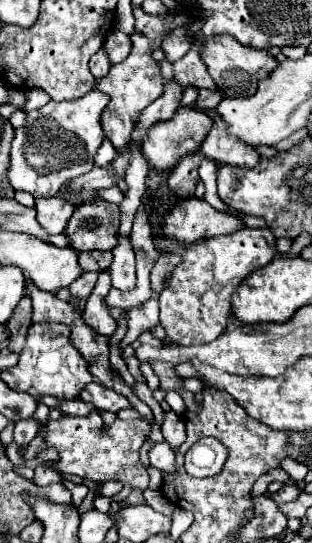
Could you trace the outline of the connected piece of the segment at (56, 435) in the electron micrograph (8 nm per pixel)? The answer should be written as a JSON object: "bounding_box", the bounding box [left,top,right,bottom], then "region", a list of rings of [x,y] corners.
{"bounding_box":[27,410,151,490],"region":[[[93,410],[89,416],[61,416],[59,420],[49,420],[43,430],[39,430],[37,438],[33,438],[27,446],[27,460],[29,456],[37,456],[47,448],[55,448],[59,452],[57,466],[63,474],[77,474],[81,478],[93,482],[107,482],[117,480],[129,484],[133,490],[145,490],[149,486],[149,474],[141,466],[139,448],[149,436],[151,424],[145,420],[117,420],[113,426],[103,432],[103,414]]]}

